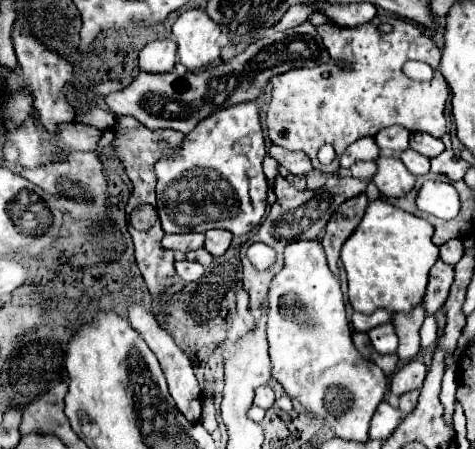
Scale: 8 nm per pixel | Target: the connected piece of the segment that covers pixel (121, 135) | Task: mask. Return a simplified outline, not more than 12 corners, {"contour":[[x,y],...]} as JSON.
{"contour":[[119,117],[113,151],[133,183],[127,207],[155,205],[153,165],[185,135]]}

